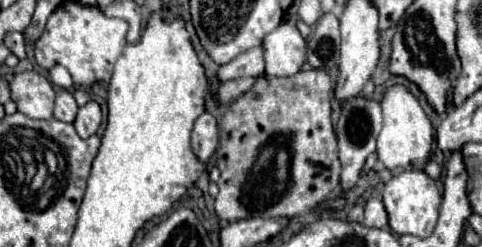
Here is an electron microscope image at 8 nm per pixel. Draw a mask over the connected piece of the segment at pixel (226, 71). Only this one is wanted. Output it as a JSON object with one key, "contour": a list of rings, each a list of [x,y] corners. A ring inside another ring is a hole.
{"contour":[[[261,47],[249,49],[247,53],[241,53],[227,65],[219,67],[219,79],[229,81],[229,79],[239,79],[239,77],[261,77],[265,71],[263,63],[263,51]]]}

